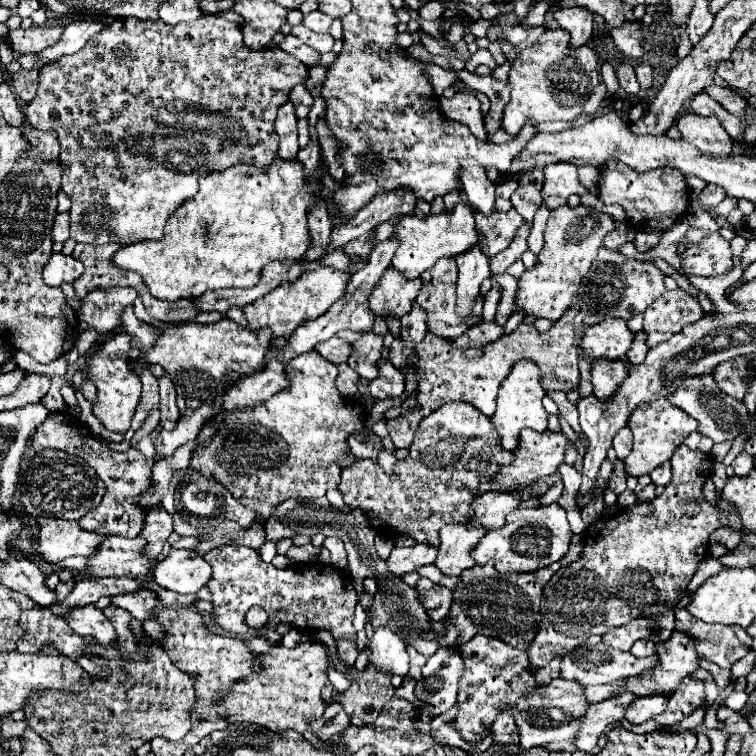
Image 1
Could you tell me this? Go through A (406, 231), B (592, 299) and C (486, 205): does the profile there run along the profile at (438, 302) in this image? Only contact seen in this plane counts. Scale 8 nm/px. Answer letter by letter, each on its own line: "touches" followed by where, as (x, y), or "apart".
A: touches (435, 263)
B: touches (440, 335)
C: apart

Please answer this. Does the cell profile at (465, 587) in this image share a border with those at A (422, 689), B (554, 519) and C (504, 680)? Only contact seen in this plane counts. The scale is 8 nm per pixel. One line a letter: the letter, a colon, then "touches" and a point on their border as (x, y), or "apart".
A: touches (448, 645)
B: touches (515, 572)
C: touches (494, 637)

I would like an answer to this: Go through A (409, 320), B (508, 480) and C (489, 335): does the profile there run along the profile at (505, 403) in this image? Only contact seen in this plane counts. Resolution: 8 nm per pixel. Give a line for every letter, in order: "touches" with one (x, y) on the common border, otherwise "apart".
A: apart
B: touches (531, 429)
C: apart

